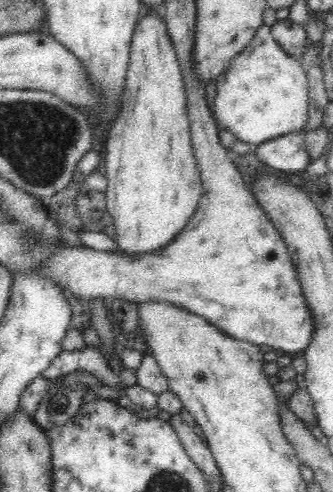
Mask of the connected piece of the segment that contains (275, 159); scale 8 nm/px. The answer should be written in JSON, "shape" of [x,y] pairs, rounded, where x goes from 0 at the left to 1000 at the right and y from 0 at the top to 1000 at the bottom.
{"shape":[[[901,266],[841,274],[766,299],[766,315],[793,335],[841,352],[877,350],[892,356],[913,354],[928,335],[919,307],[916,270]]]}

